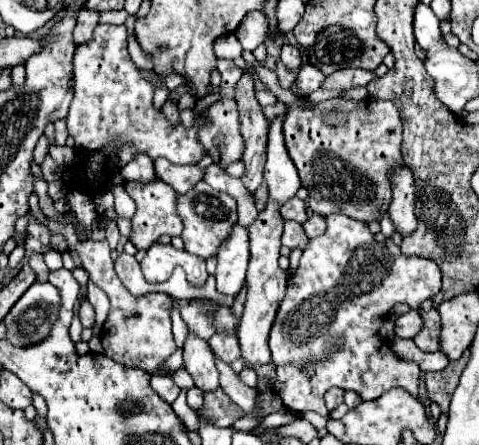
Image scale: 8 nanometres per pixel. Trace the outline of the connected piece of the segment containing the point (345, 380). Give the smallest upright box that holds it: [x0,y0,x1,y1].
[270,213,440,401]

